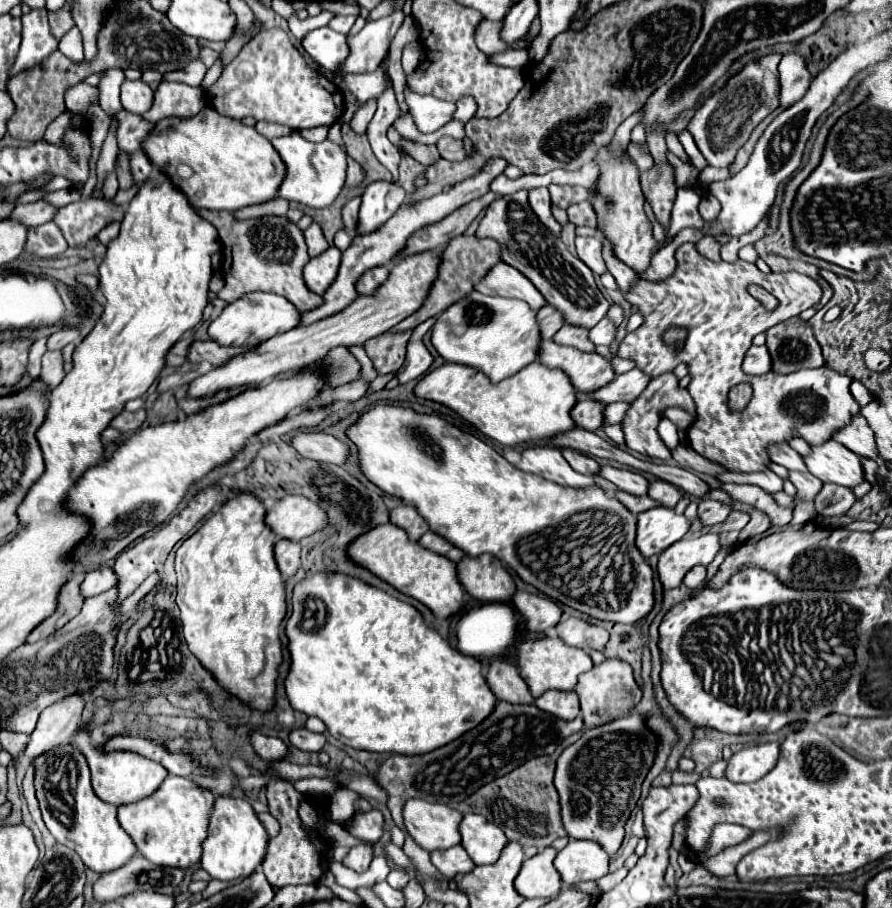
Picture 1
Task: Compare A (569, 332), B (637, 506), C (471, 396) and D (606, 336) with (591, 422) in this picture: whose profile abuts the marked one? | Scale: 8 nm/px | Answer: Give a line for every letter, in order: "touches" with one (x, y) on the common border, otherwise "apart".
A: apart
B: apart
C: touches (570, 412)
D: apart

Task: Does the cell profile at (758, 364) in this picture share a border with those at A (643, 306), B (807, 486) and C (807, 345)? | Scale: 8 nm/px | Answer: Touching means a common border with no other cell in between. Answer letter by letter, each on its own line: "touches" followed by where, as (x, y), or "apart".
A: touches (745, 371)
B: apart
C: touches (769, 356)

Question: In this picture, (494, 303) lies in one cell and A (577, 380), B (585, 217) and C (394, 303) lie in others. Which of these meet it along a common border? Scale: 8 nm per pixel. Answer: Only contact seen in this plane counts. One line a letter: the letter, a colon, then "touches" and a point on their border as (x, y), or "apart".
A: touches (538, 349)
B: apart
C: apart

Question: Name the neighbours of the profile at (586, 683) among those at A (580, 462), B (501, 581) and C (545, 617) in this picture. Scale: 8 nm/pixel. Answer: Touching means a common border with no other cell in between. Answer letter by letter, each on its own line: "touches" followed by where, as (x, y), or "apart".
A: apart
B: apart
C: apart

